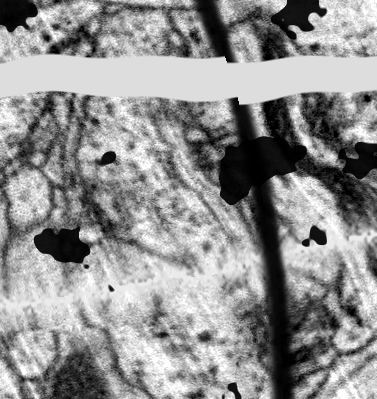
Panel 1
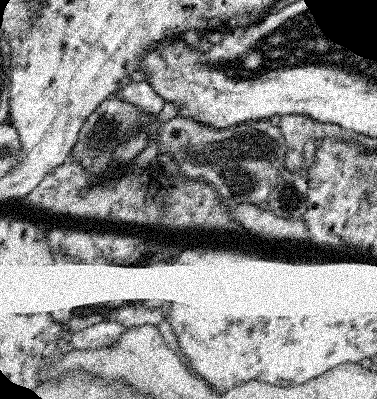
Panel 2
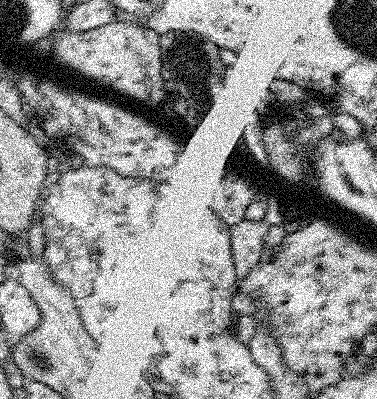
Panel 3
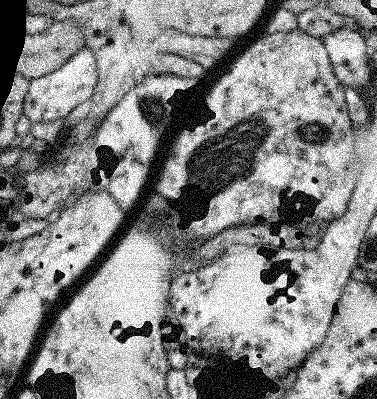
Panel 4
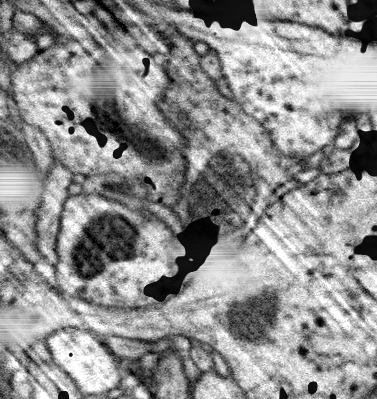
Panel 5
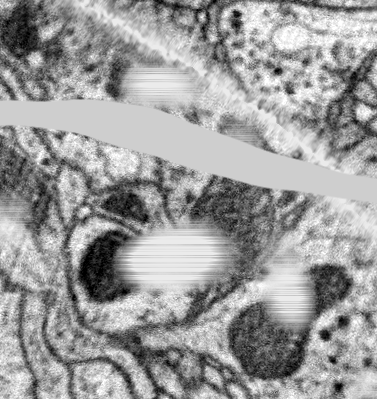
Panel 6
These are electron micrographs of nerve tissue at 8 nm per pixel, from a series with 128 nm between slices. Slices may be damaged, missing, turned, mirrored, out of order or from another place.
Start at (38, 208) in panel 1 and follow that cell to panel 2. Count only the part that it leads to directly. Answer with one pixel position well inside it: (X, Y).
(106, 331)

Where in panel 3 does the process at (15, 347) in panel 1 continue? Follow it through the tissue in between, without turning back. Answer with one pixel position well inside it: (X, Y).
(18, 311)

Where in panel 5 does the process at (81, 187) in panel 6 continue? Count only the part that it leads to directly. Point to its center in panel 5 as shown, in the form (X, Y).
(56, 187)

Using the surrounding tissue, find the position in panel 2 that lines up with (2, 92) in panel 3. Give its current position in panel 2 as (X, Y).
(73, 337)

